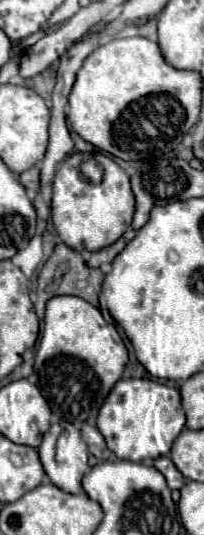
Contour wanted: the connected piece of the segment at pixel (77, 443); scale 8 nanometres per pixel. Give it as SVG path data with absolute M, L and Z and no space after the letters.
M67 421L51 425L43 435L39 457L53 485L67 493L81 493L81 479L89 471L87 445L79 429Z

